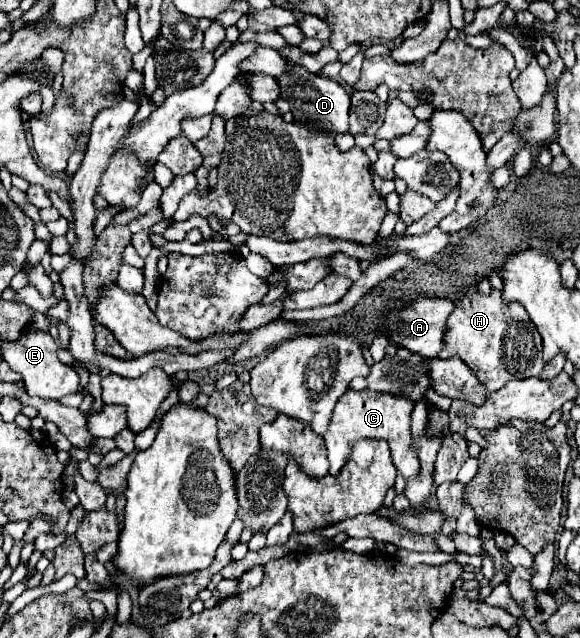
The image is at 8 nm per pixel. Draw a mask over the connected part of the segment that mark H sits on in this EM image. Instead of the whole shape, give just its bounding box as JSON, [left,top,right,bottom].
[439,289,545,392]

